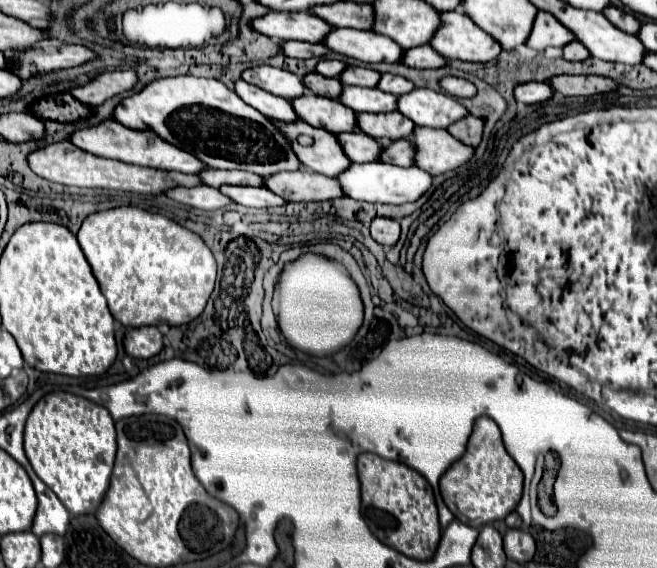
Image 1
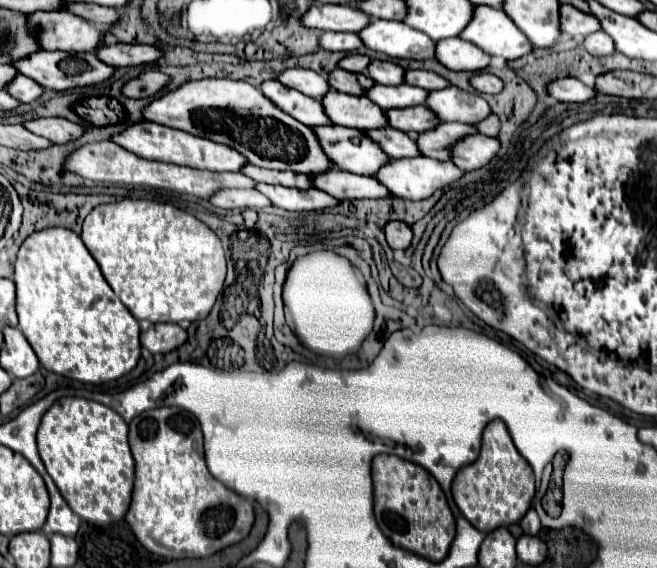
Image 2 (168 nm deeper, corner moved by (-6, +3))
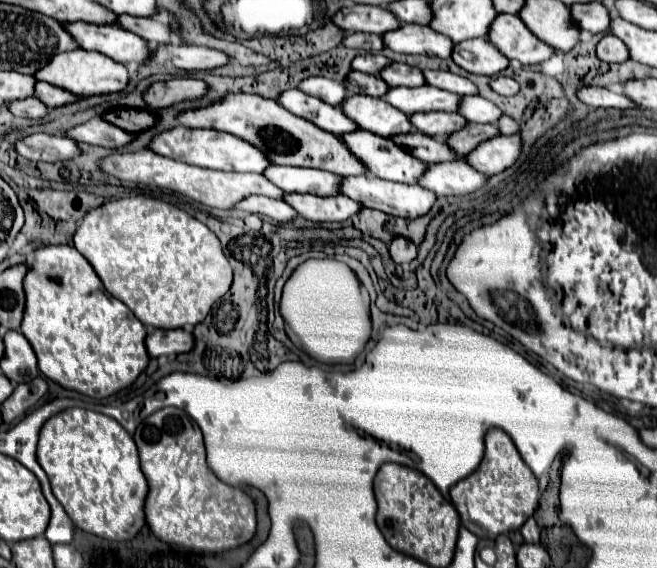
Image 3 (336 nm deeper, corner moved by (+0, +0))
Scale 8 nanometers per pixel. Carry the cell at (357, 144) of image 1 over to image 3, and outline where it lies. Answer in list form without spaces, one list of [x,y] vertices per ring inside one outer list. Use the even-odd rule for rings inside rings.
[[[413,129],[409,135],[395,135],[391,139],[397,145],[407,147],[413,155],[417,155],[419,159],[425,159],[427,163],[443,163],[443,161],[459,159],[459,155],[455,155],[455,151],[451,151],[451,147],[447,147],[445,141],[439,141],[417,129]]]

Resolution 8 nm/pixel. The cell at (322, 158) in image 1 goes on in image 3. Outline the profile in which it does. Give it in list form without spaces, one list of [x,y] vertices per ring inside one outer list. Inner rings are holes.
[[[357,129],[341,137],[347,147],[363,159],[371,175],[377,175],[387,181],[417,185],[423,171],[427,171],[425,161],[413,157],[405,147],[397,145],[391,139],[383,139],[371,131]]]

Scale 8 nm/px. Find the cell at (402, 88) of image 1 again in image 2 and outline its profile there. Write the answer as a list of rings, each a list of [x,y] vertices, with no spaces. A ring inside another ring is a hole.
[[[407,70],[405,82],[411,86],[425,88],[425,90],[439,90],[439,88],[449,86],[449,82],[445,78],[437,76],[435,72],[427,72],[427,70]]]

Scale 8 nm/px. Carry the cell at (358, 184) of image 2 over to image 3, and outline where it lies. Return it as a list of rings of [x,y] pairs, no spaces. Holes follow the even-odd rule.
[[[361,175],[361,177],[345,177],[341,183],[341,191],[343,195],[363,203],[365,207],[383,211],[387,215],[395,215],[395,217],[405,217],[405,219],[415,219],[419,215],[425,215],[431,211],[433,203],[437,201],[437,195],[433,191],[427,191],[419,185],[405,185],[405,183],[393,183],[393,181],[385,181],[379,179],[375,175]]]

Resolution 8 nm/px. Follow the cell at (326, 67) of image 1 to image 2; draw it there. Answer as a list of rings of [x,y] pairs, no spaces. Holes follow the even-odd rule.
[[[349,54],[349,56],[345,56],[337,66],[339,68],[343,68],[343,70],[347,70],[347,72],[365,72],[365,68],[367,68],[367,64],[369,64],[371,60],[367,58],[367,56],[361,56],[361,54]]]

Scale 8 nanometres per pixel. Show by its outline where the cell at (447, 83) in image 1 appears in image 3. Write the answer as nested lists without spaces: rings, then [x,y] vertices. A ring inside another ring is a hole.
[[[497,77],[493,83],[491,83],[493,91],[497,91],[499,95],[507,95],[507,97],[513,97],[517,91],[519,91],[519,83],[511,77]]]

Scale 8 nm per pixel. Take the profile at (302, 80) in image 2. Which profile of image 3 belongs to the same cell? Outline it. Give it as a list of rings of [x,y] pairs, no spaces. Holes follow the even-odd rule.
[[[309,77],[303,83],[299,83],[299,89],[313,95],[313,97],[323,99],[329,105],[341,105],[343,99],[349,97],[343,83],[337,83],[327,77]]]

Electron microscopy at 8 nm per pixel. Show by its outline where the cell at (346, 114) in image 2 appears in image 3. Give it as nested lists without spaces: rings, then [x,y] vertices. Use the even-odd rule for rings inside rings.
[[[353,95],[345,99],[343,111],[357,121],[361,129],[367,129],[371,133],[393,137],[401,133],[411,131],[409,115],[399,111],[397,107],[391,107],[385,99],[367,97],[367,95]]]

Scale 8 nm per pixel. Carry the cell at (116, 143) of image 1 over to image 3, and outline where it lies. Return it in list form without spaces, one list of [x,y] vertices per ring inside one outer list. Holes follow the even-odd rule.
[[[175,127],[171,131],[165,131],[157,135],[151,141],[151,151],[159,155],[167,155],[171,159],[189,163],[189,165],[199,165],[207,169],[221,169],[221,171],[251,171],[251,173],[263,173],[269,165],[271,159],[259,151],[259,147],[251,147],[251,143],[225,133],[225,131],[211,131],[211,129],[187,129],[187,127]]]

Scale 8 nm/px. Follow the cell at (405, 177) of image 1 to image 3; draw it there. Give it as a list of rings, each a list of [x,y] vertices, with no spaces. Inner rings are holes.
[[[451,161],[451,163],[435,163],[421,177],[419,185],[441,195],[469,195],[475,193],[483,183],[487,183],[487,175],[475,171],[467,161]]]

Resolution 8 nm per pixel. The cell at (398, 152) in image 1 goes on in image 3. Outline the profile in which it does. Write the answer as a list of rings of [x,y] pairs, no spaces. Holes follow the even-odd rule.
[[[469,123],[465,129],[449,135],[447,145],[451,145],[451,149],[455,149],[459,155],[469,155],[479,143],[499,135],[499,127],[495,125],[479,125],[479,123]]]

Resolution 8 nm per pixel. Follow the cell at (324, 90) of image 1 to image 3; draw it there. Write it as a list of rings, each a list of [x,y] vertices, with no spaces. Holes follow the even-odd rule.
[[[353,71],[347,77],[347,91],[351,95],[371,95],[371,97],[383,97],[389,91],[389,85],[379,75],[367,75]]]

